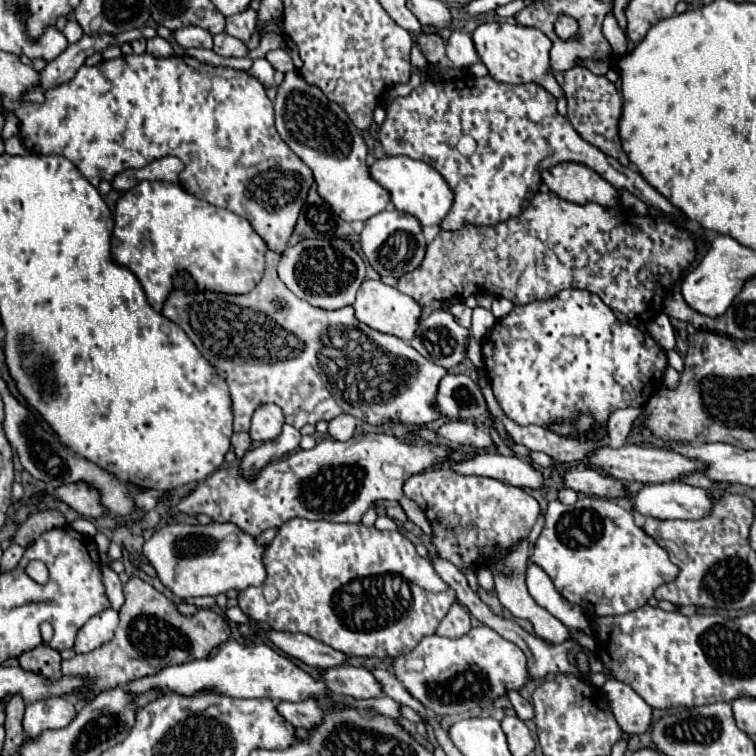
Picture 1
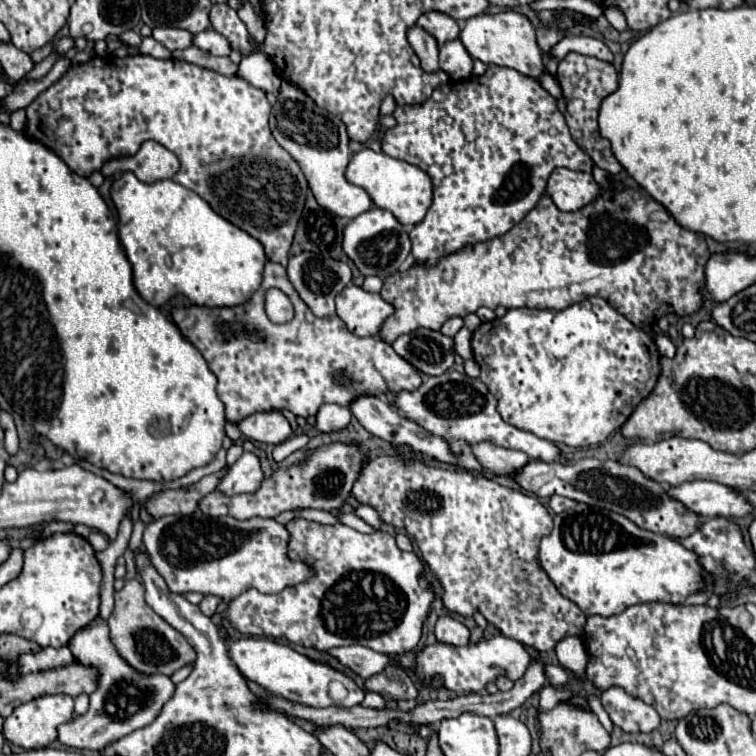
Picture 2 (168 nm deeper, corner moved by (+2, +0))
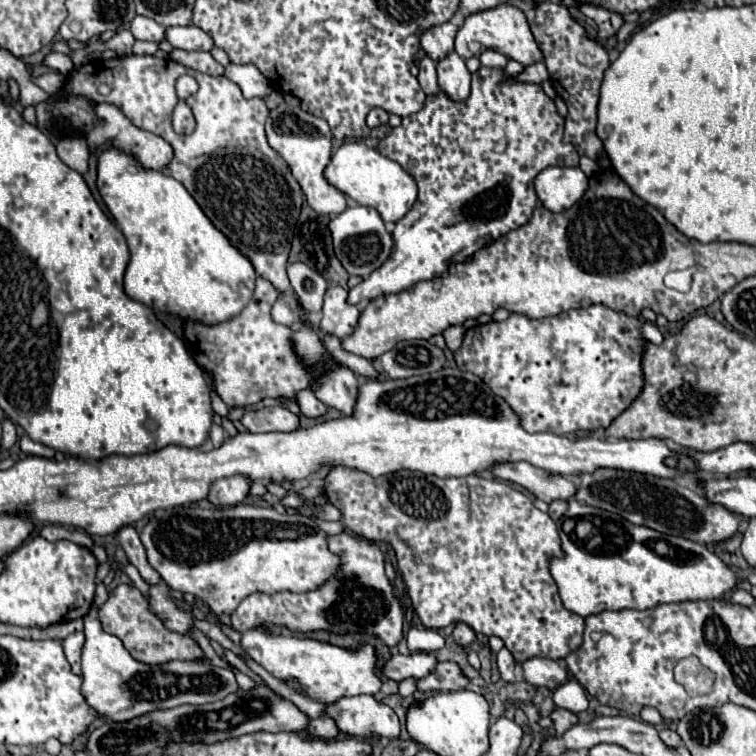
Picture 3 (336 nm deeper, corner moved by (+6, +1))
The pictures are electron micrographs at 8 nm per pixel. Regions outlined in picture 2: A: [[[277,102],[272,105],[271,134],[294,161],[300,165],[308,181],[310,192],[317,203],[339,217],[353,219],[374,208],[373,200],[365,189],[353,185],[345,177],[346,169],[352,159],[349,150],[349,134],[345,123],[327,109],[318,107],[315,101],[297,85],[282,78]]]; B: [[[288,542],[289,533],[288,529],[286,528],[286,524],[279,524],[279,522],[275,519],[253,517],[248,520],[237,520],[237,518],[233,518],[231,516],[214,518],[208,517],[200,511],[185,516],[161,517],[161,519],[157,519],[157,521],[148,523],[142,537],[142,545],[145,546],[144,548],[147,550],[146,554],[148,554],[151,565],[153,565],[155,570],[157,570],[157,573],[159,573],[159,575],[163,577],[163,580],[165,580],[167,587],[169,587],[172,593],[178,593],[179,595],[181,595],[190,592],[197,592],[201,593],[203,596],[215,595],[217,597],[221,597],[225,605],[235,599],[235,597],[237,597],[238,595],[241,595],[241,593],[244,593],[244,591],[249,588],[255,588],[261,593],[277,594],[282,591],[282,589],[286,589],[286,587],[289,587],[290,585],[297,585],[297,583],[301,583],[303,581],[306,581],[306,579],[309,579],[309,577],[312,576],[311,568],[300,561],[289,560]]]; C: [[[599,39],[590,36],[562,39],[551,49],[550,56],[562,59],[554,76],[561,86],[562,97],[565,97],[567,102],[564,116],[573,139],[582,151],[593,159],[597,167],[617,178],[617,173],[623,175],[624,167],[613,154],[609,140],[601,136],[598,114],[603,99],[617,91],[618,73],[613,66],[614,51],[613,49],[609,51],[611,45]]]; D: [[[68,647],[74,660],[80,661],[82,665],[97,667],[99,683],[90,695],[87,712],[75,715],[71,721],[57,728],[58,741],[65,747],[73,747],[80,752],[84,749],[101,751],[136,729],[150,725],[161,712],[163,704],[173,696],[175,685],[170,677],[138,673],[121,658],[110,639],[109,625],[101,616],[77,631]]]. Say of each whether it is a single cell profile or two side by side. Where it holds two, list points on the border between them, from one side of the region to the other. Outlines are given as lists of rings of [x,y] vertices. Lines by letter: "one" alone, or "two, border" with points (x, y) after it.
A: one
B: one
C: two, border (561, 58), (571, 51), (578, 51), (581, 54), (594, 56), (612, 64)
D: one

